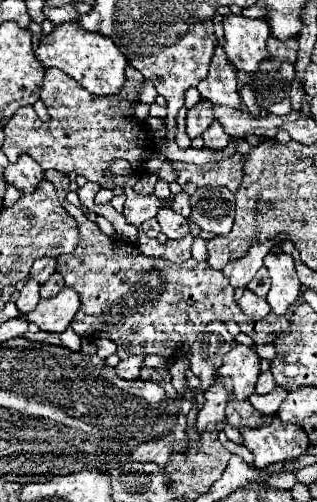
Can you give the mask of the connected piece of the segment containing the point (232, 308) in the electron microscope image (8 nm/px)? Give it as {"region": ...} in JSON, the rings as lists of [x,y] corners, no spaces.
{"region":[[[45,170],[45,180],[53,182],[59,202],[75,216],[81,228],[81,242],[71,254],[57,258],[57,270],[81,296],[81,308],[75,314],[71,328],[79,336],[109,338],[117,344],[117,356],[157,354],[167,360],[187,356],[195,336],[211,320],[247,322],[248,317],[233,300],[233,288],[221,270],[209,268],[195,258],[175,264],[163,258],[149,258],[127,240],[107,238],[95,222],[85,218],[85,212],[67,202],[69,178],[57,170]]]}

